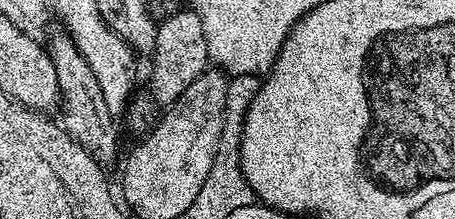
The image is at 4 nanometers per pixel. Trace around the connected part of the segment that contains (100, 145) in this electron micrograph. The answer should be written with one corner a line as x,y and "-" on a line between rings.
60,30
51,41
46,41
45,47
53,62
53,70
57,72
57,86
61,93
61,109
63,108
62,127
97,163
110,166
115,160
115,151
119,148
119,132
115,129
117,120
109,114
109,106
105,106
105,97
101,95
101,86
89,62
85,62
81,50
66,31

